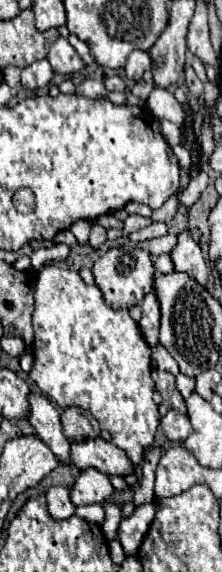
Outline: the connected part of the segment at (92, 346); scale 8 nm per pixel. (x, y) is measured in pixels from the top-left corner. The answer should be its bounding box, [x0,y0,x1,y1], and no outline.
[30,265,160,465]

